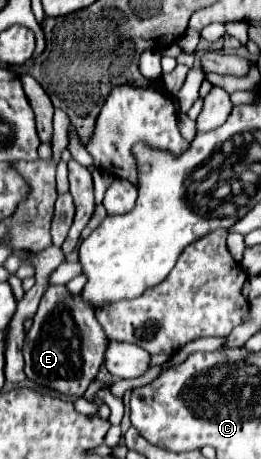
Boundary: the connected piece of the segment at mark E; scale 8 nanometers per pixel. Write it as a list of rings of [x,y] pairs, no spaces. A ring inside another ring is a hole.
[[[65,285],[47,287],[33,317],[33,325],[25,335],[25,375],[37,385],[81,397],[103,363],[105,345],[107,337],[95,319],[95,311],[89,309],[79,295],[71,295]]]

